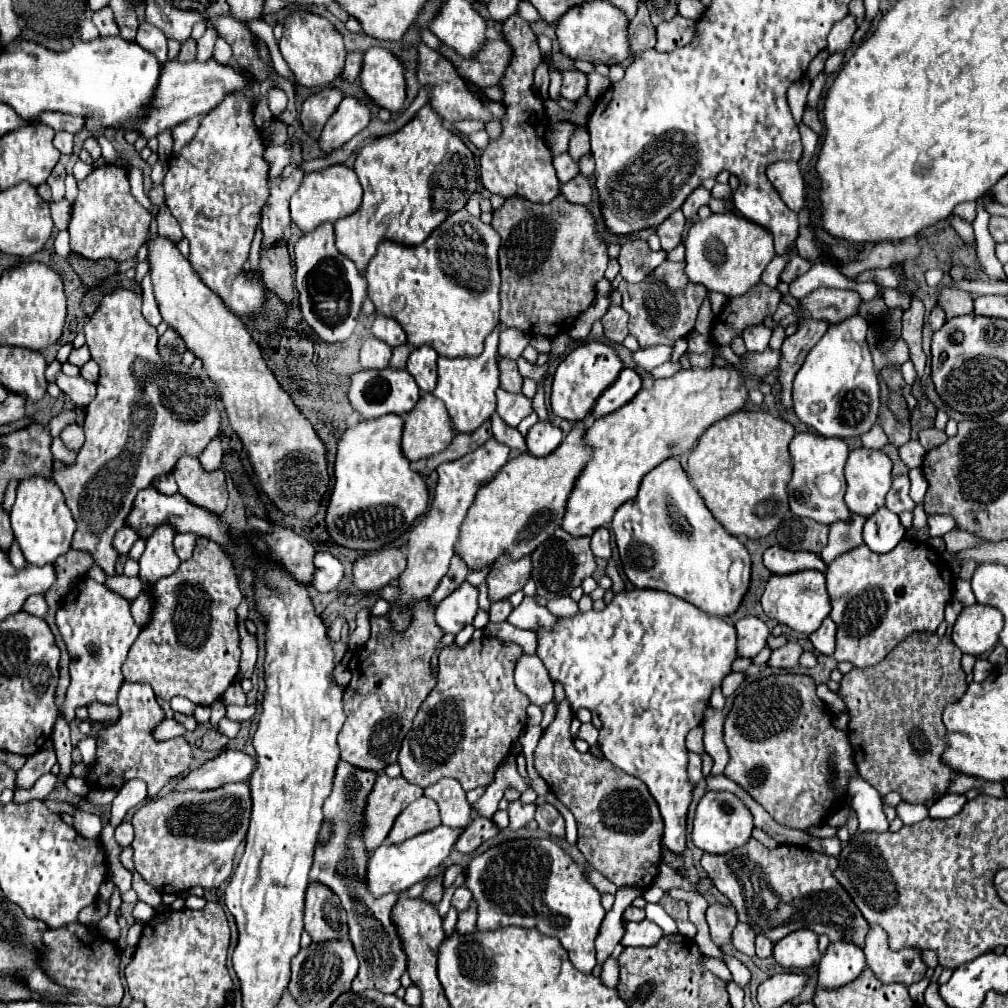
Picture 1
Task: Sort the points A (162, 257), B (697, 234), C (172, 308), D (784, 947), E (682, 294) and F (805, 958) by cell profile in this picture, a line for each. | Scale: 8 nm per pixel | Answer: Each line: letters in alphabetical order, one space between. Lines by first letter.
A C
B
D F
E

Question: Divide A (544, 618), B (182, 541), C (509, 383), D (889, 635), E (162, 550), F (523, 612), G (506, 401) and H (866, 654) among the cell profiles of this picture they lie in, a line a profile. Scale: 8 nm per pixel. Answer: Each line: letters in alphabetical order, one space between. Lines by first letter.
A F
B
C
D H
E
G

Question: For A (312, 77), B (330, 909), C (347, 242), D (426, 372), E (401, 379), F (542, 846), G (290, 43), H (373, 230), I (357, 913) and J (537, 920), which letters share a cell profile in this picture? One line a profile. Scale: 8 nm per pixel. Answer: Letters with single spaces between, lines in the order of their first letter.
A G
B
C H
D
E
F J
I

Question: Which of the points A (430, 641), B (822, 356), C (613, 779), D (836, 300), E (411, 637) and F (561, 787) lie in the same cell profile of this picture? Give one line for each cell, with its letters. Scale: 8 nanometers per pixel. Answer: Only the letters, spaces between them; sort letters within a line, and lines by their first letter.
A E
B
C F
D

